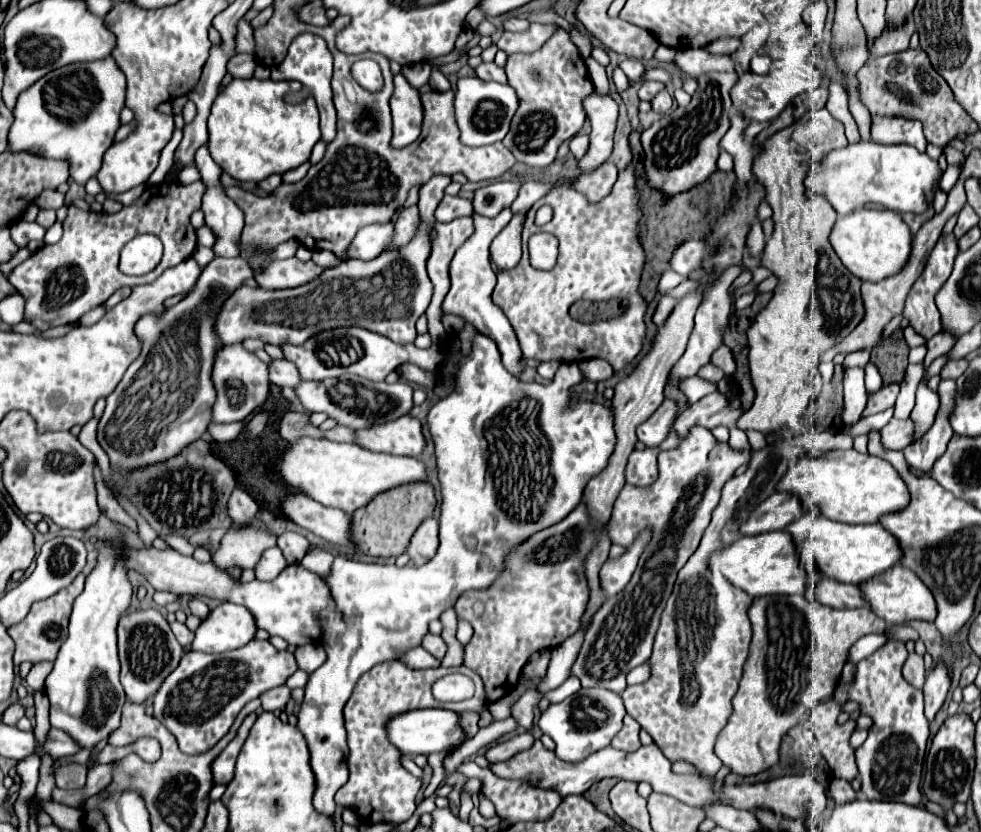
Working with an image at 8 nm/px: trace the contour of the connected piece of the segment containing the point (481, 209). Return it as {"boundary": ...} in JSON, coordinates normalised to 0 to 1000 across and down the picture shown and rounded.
{"boundary":[[[508,218],[499,220],[483,232],[483,256],[493,261],[506,261],[512,251],[520,249],[528,237],[530,220],[528,218]]]}

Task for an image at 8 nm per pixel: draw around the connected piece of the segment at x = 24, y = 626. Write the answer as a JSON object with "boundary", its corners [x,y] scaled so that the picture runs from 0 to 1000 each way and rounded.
{"boundary":[[[82,689],[69,706],[61,708],[57,715],[53,715],[45,722],[37,722],[31,730],[31,737],[20,749],[16,749],[14,754],[8,756],[8,763],[16,773],[16,785],[14,785],[14,799],[16,802],[22,794],[41,797],[41,794],[55,794],[57,792],[61,775],[69,766],[69,744],[71,744],[75,718],[80,718],[84,713],[84,708],[86,708],[86,691]]]}

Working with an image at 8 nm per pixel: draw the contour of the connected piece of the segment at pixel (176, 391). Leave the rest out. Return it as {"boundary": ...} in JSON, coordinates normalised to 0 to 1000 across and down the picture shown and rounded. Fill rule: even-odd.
{"boundary":[[[220,309],[183,364],[169,371],[163,383],[149,379],[141,386],[139,400],[147,412],[145,424],[130,441],[116,472],[108,477],[108,494],[100,508],[100,532],[118,564],[135,566],[173,552],[210,520],[220,482],[214,456],[216,431],[224,417],[218,400],[218,381],[228,359],[255,333],[259,333],[259,326],[247,309]],[[183,453],[188,463],[183,463]]]}

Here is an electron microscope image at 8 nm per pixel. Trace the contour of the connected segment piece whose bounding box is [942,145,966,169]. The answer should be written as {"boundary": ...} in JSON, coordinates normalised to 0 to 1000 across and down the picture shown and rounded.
{"boundary":[[[964,174],[964,177],[960,177],[960,184],[964,186],[964,194],[966,194],[966,198],[977,198],[979,203],[983,201],[983,184],[981,181],[977,181],[977,179],[972,179],[972,177],[968,177],[968,174]]]}

